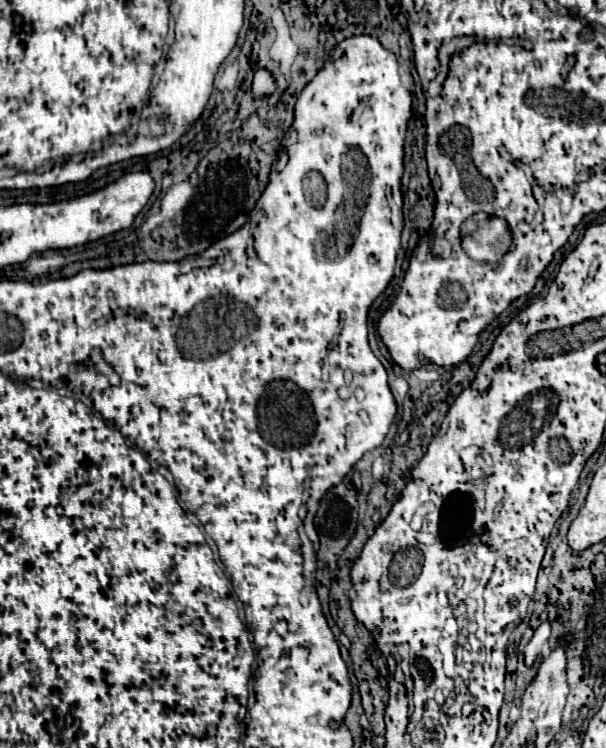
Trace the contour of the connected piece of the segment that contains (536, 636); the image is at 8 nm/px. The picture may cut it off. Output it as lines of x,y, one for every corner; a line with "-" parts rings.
543,621
543,623
535,629
531,641
527,643
527,647
525,647
525,651
523,651
523,653
525,653
525,661
527,661
527,665
533,665
535,659
541,655
543,643
547,641
547,639
545,639
545,627
549,627
549,621

